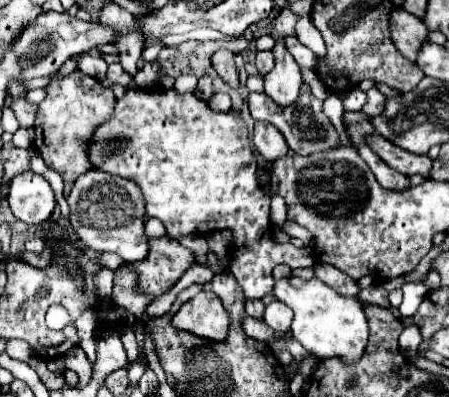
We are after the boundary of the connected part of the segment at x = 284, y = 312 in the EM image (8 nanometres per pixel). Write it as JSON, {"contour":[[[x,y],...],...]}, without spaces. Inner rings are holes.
{"contour":[[[273,301],[265,309],[265,323],[275,331],[287,331],[293,321],[293,311],[281,301]]]}

